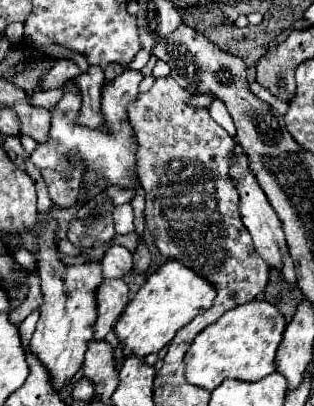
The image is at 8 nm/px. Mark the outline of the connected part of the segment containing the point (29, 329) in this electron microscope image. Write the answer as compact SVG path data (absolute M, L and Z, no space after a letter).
M36 310L34 314L30 314L30 316L18 326L18 330L20 330L20 340L22 340L22 346L24 346L24 348L28 346L28 340L30 340L30 336L32 336L32 332L34 332L36 322L38 322L38 310Z

